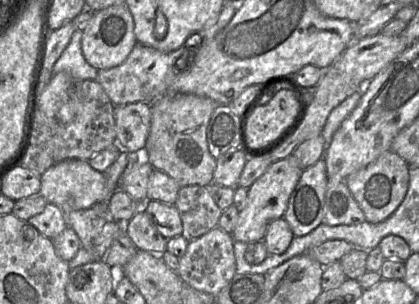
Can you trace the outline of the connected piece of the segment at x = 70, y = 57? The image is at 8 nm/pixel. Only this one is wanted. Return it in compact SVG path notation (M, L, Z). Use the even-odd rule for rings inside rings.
M81 30L73 33L68 46L54 64L53 75L65 71L74 80L96 80L99 70L85 60L81 48L82 36Z

